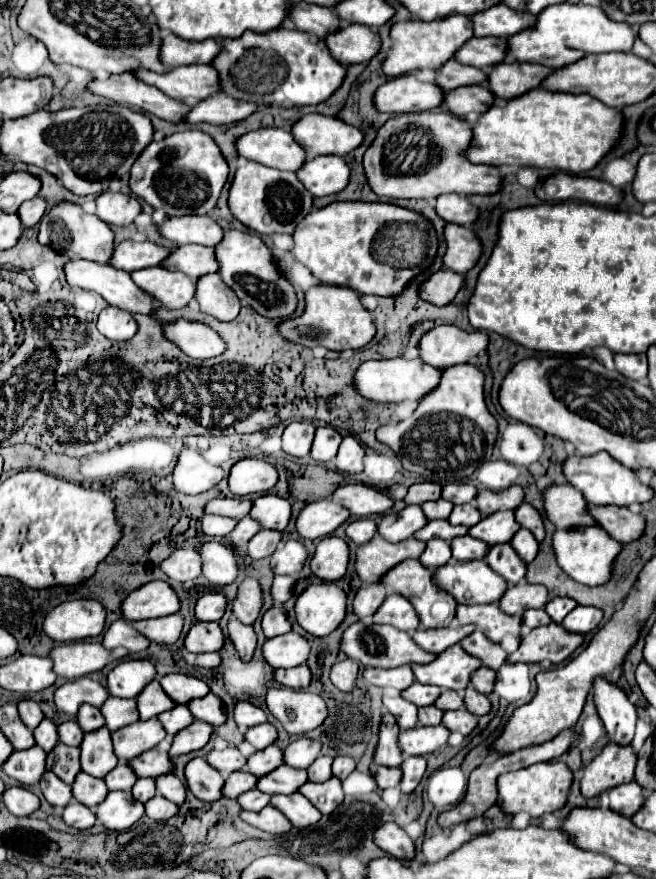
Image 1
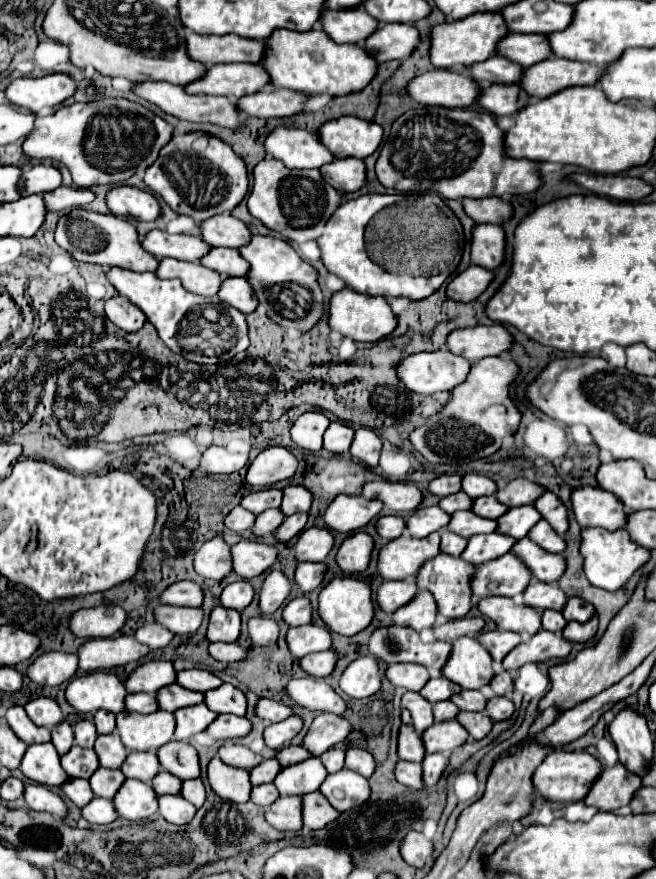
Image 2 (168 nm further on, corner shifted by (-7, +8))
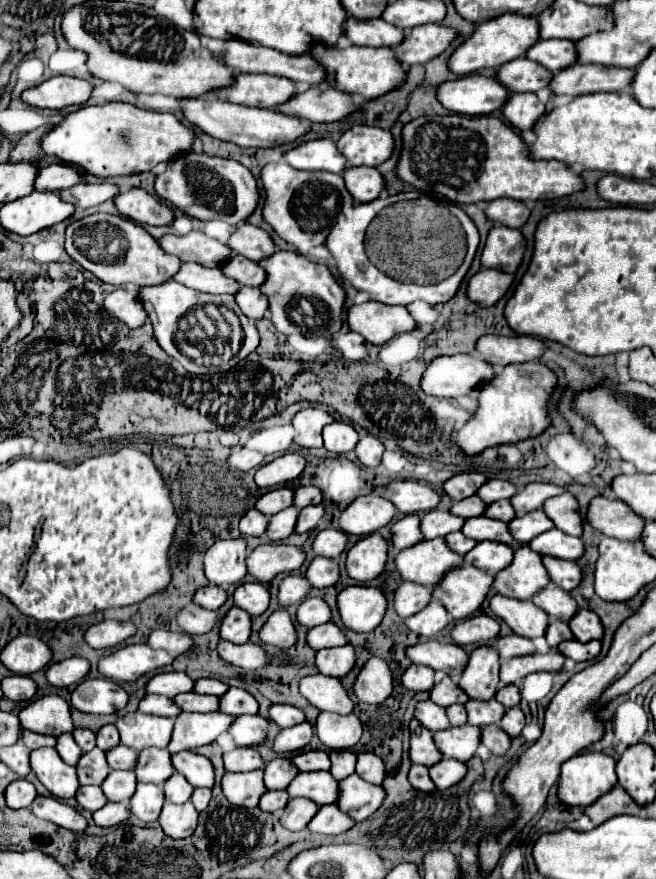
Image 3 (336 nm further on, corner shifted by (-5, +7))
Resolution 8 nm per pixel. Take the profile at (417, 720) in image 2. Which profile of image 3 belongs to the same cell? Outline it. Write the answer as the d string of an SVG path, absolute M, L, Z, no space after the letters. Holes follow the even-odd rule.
M430 699L416 705L416 719L430 731L442 731L442 729L450 727L450 721L446 717L446 709L436 705Z

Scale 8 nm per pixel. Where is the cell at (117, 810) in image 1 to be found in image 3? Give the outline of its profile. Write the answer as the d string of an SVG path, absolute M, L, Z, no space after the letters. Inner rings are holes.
M138 783L136 793L130 801L130 811L140 821L156 821L164 805L164 791L152 783Z

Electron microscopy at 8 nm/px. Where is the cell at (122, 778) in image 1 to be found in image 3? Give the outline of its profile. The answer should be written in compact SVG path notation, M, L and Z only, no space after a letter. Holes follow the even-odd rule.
M148 747L148 749L140 751L134 771L136 771L138 781L142 781L142 783L164 785L174 773L170 751L156 749L156 747Z

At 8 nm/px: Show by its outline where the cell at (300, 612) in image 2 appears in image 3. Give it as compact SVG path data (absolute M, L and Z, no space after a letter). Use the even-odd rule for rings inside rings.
M308 597L308 599L304 599L302 605L298 607L296 615L298 615L300 625L304 625L308 629L312 629L316 625L322 625L322 623L328 623L332 619L330 607L320 597Z

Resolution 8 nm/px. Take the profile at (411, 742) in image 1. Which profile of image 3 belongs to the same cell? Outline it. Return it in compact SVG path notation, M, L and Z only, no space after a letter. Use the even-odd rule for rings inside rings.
M464 725L464 727L450 727L444 731L434 733L434 741L444 757L454 757L458 761L470 761L476 755L480 745L480 727Z

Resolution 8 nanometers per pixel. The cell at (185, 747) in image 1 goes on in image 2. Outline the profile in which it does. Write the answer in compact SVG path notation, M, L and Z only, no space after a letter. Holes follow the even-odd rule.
M218 714L218 718L204 732L216 740L230 740L230 738L246 736L250 732L250 728L252 728L252 724L246 718Z

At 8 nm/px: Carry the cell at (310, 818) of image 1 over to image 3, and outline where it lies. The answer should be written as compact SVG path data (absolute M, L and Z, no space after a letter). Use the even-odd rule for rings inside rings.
M324 805L310 821L308 829L322 835L340 835L352 829L352 825L356 825L356 821L350 815L342 813L336 805Z

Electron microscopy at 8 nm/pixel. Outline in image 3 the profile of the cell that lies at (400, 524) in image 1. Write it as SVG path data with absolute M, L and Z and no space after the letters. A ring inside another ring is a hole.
M432 509L422 515L422 533L426 539L436 539L436 537L446 537L448 533L460 531L466 519L452 515L450 511L440 511Z

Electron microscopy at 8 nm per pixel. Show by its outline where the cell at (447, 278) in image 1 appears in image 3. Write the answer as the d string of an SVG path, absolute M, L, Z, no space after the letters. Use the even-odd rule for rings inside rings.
M484 269L470 279L468 297L470 297L470 301L478 303L480 307L492 307L498 299L502 299L508 293L512 283L514 283L512 273Z

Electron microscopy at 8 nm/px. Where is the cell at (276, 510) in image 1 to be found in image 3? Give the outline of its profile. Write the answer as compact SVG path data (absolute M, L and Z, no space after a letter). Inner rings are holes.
M298 487L296 489L296 507L304 507L304 505L320 505L322 503L322 491L318 487Z

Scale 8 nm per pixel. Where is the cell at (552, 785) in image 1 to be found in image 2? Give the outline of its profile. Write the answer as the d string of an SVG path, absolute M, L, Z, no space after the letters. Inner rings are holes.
M552 750L544 762L532 774L532 786L538 796L552 802L578 802L590 790L590 784L600 774L600 762L586 754L586 752L566 752L566 750Z

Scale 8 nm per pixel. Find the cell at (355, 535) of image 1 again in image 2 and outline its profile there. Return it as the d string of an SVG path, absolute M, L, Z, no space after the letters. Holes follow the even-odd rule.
M380 516L376 520L376 532L382 540L394 540L394 536L400 536L404 528L404 518L400 516Z

